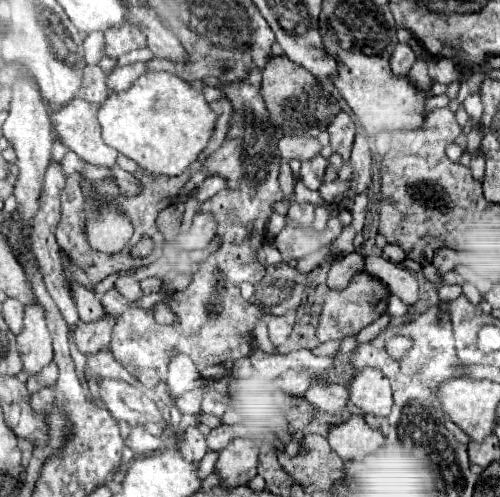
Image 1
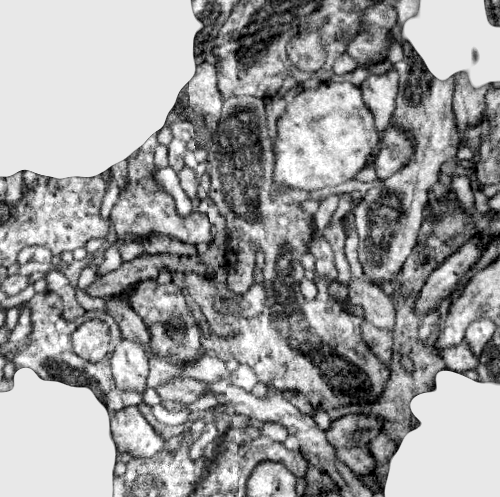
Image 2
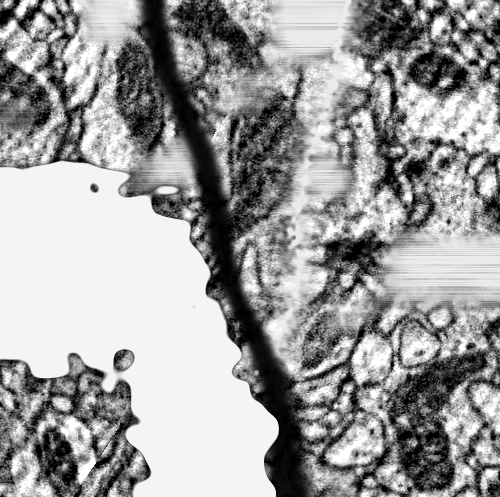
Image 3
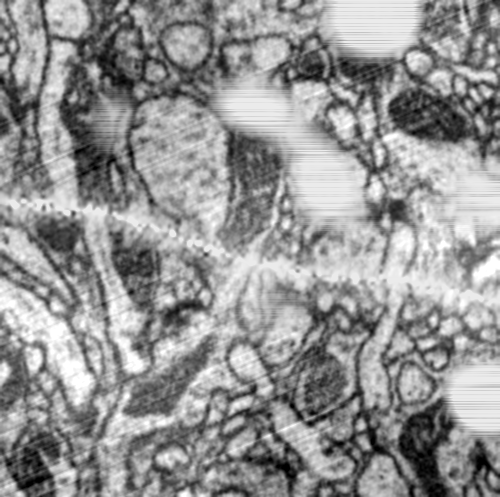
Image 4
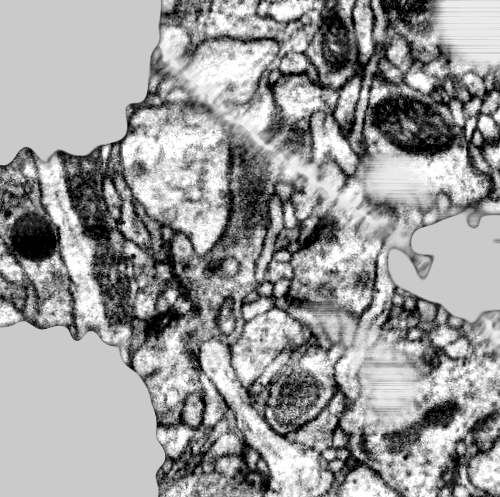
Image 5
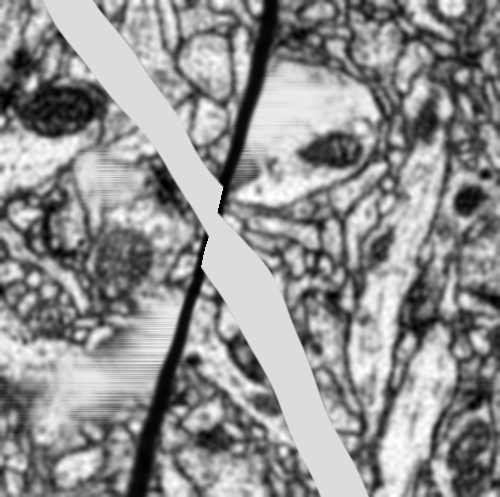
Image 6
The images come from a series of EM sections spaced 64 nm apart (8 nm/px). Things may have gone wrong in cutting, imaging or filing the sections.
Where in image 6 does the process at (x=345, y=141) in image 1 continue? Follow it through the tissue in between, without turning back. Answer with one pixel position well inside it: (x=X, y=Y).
(x=141, y=236)

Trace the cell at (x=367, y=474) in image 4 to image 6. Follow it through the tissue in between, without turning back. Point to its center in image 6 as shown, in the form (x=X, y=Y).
(x=80, y=467)

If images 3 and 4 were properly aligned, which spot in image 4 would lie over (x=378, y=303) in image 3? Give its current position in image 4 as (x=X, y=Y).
(x=374, y=342)

